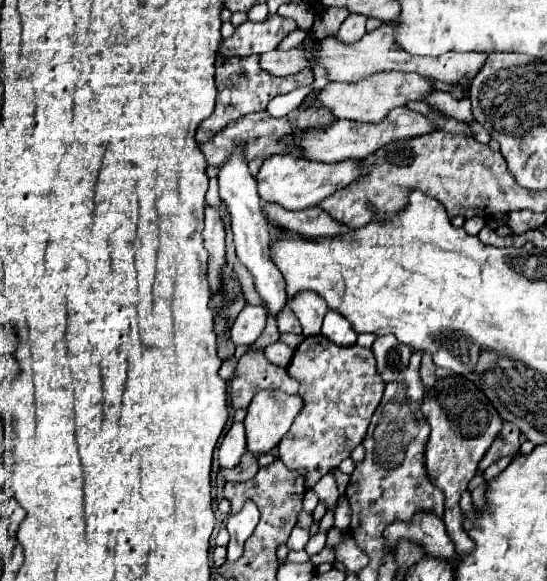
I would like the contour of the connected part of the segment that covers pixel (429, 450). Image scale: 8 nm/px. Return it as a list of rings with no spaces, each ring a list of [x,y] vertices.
[[[428,352],[422,354],[422,364],[420,364],[420,376],[424,384],[424,400],[420,404],[422,414],[426,416],[426,422],[430,424],[432,432],[424,448],[424,464],[428,478],[436,488],[440,488],[446,496],[444,502],[444,522],[446,522],[446,532],[450,540],[456,546],[458,556],[470,554],[470,548],[476,548],[474,540],[466,534],[462,522],[464,514],[458,506],[462,492],[466,490],[468,482],[476,476],[478,464],[484,458],[486,450],[492,446],[494,438],[502,430],[502,420],[490,400],[466,378],[462,378],[456,372],[446,372],[446,370],[436,370],[432,356]]]

